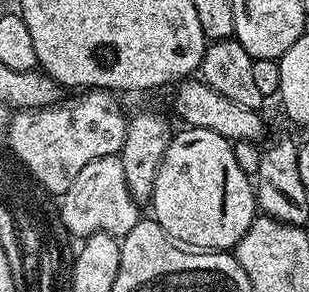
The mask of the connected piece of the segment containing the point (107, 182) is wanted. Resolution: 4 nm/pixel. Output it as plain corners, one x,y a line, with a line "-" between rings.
118,155
103,156
99,160
91,160
79,176
75,176
75,184
60,195
59,209
62,223
68,233
77,240
84,240
92,234
110,234
118,240
124,238
139,221
139,203
131,196
127,188
127,176
123,176
123,164

